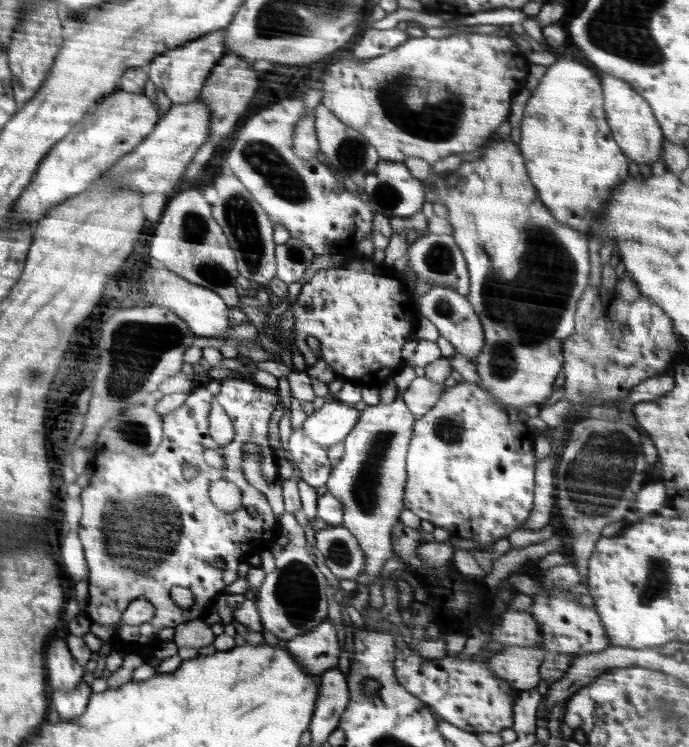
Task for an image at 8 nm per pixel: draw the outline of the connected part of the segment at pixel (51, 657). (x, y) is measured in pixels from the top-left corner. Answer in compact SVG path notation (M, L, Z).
M60 638L48 650L48 668L52 676L52 686L64 692L74 690L84 676L84 670L76 664L75 658L68 650L68 642Z

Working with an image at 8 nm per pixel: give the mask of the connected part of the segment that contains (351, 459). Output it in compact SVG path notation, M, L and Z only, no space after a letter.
M400 398L390 404L368 406L368 408L360 411L359 423L343 441L344 456L332 467L332 472L325 484L327 492L342 504L344 512L342 525L356 536L360 547L363 548L364 556L367 557L366 562L364 562L364 573L358 576L351 586L369 588L371 582L380 576L380 571L386 560L394 555L391 533L395 525L399 523L400 512L405 509L404 486L407 484L407 450L411 437L414 435L415 420L411 409Z

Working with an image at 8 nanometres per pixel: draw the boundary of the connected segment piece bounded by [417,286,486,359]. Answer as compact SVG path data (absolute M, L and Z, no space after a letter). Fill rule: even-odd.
M435 286L419 298L417 312L419 316L426 317L436 326L438 332L454 346L456 353L472 359L477 358L480 352L483 352L486 332L467 296L448 287Z

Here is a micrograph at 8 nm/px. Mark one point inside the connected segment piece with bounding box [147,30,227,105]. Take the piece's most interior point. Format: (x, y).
(180, 73)

